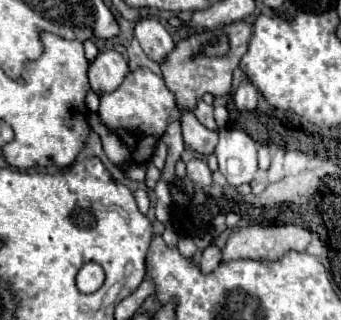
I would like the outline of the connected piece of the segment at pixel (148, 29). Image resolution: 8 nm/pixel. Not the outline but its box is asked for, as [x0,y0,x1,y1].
[136,18,174,64]

